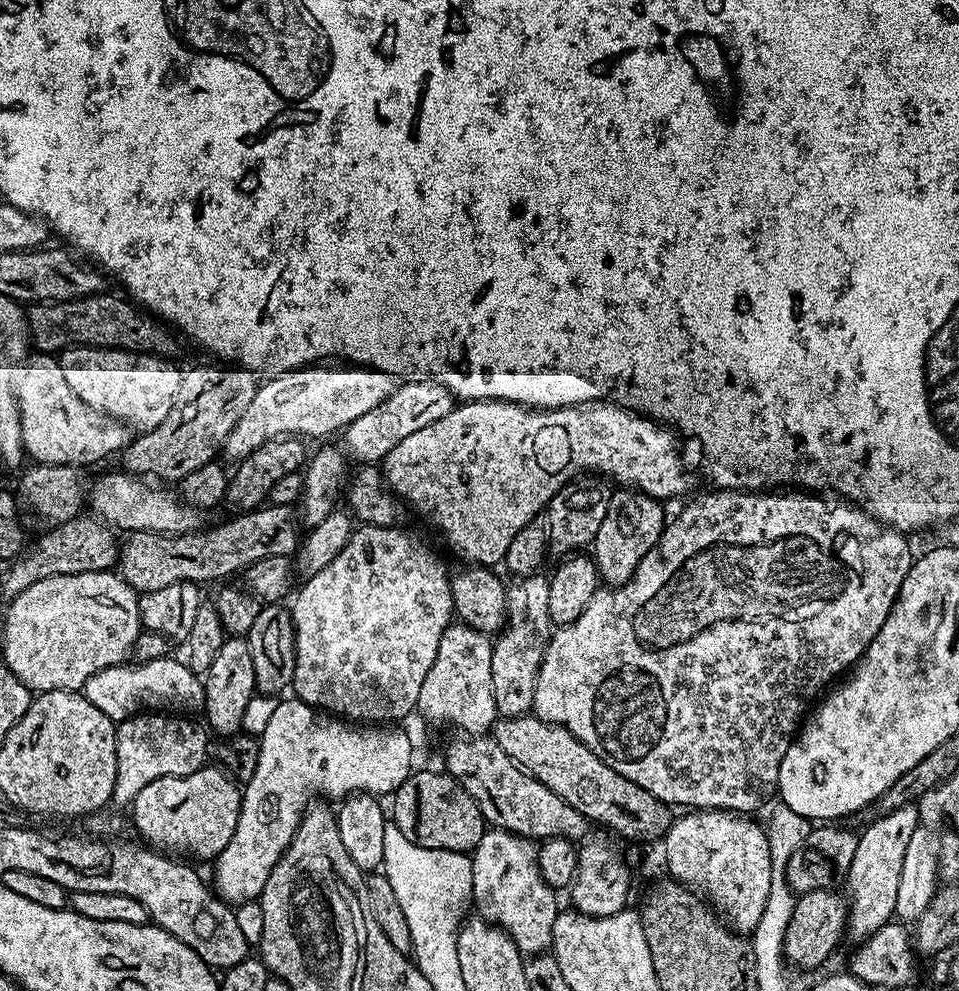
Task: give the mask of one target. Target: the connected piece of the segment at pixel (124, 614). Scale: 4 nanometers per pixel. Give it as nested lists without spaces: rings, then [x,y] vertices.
[[[112,570],[42,578],[17,594],[7,607],[2,662],[36,694],[54,690],[81,691],[91,676],[99,677],[104,669],[123,665],[133,655],[133,648],[142,631],[140,596]]]

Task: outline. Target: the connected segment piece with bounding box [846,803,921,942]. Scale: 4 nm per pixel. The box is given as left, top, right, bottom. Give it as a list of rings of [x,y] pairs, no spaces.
[[[915,803],[902,806],[893,812],[879,815],[865,832],[859,833],[858,850],[854,852],[854,862],[846,877],[846,885],[852,891],[848,906],[849,937],[863,942],[878,931],[883,924],[896,916],[898,902],[898,882],[902,879],[902,862],[906,858],[906,846],[914,830],[921,827],[920,810]]]

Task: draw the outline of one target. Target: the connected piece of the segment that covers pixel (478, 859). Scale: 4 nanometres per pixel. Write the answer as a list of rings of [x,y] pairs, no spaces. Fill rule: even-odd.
[[[489,827],[484,833],[482,842],[478,842],[478,846],[470,853],[472,857],[471,903],[474,908],[476,904],[477,910],[480,911],[477,913],[483,919],[501,928],[516,943],[521,954],[540,954],[551,945],[552,931],[558,911],[557,889],[551,888],[542,878],[536,861],[537,851],[537,845],[533,841],[523,836],[516,836],[512,832],[507,832],[506,829]]]

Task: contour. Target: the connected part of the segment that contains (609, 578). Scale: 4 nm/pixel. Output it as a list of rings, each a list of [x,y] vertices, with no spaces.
[[[616,490],[610,498],[606,518],[598,526],[598,534],[590,545],[590,555],[596,561],[601,581],[608,586],[625,584],[638,570],[642,558],[660,540],[666,527],[665,505],[654,496],[637,490]]]

